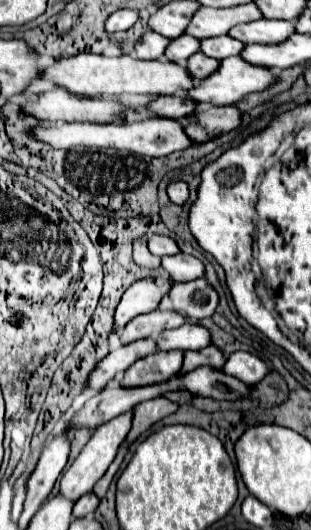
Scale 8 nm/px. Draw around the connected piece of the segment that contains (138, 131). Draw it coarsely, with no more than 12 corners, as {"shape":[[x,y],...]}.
{"shape":[[179,120],[53,124],[33,130],[53,148],[97,146],[169,156],[191,146]]}

